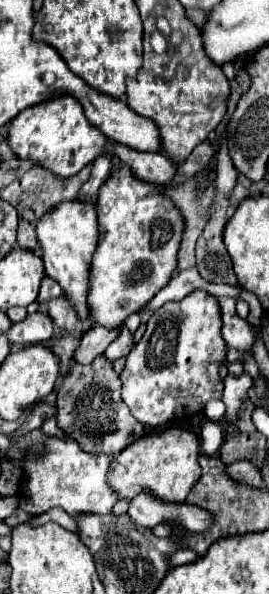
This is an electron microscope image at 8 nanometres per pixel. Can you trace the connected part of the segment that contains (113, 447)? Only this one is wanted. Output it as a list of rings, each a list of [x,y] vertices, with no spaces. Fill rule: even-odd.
[[[104,356],[96,358],[88,366],[74,364],[70,374],[64,376],[58,392],[56,392],[56,422],[70,438],[78,442],[86,452],[104,452],[108,456],[118,456],[128,444],[144,434],[144,426],[130,414],[122,396],[122,382],[118,374],[112,370],[112,364],[104,360]],[[98,418],[102,426],[112,426],[110,432],[98,434]]]

